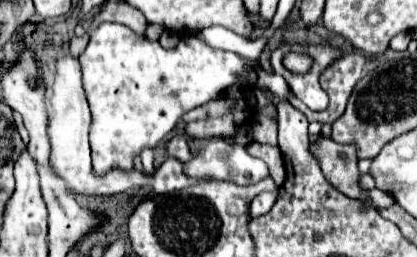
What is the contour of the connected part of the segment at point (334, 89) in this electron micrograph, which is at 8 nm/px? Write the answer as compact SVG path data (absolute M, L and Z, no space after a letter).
M359 51L353 53L343 53L331 67L323 69L323 75L319 77L321 87L327 91L331 103L325 111L311 111L303 103L295 103L299 111L307 115L309 121L319 121L319 123L333 123L337 121L347 105L347 99L355 87L355 83L363 77L365 69L369 67L369 57L361 55Z

